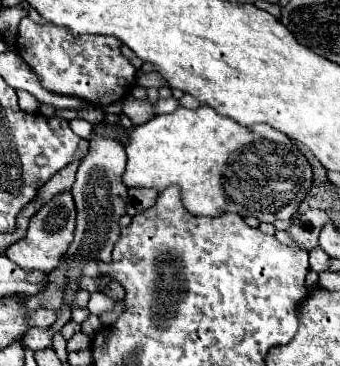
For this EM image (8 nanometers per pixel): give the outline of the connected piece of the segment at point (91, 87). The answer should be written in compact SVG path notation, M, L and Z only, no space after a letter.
M23 17L17 33L17 53L39 77L41 85L59 95L71 95L85 99L97 107L107 107L121 97L127 89L135 85L135 67L121 55L121 43L115 37L101 35L81 35L73 37L65 27L55 27L51 23L39 25L29 17Z

